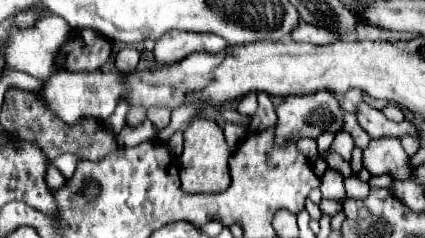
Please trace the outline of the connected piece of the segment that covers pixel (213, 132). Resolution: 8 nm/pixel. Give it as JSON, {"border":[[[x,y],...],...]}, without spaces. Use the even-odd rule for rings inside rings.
{"border":[[[194,117],[184,129],[184,153],[180,155],[180,181],[186,193],[220,193],[230,185],[230,147],[218,123]]]}

